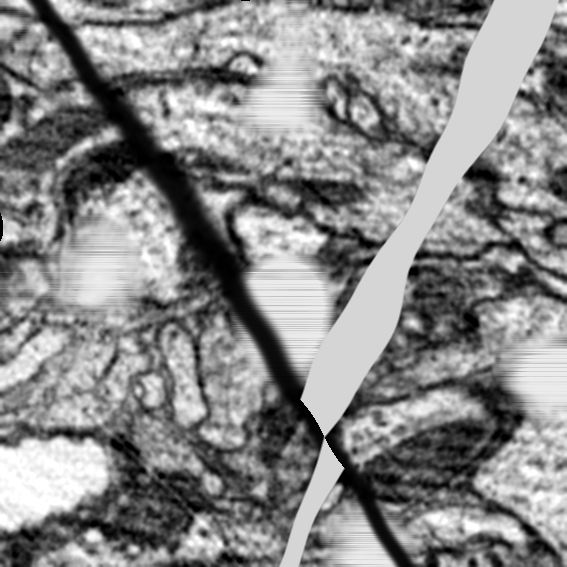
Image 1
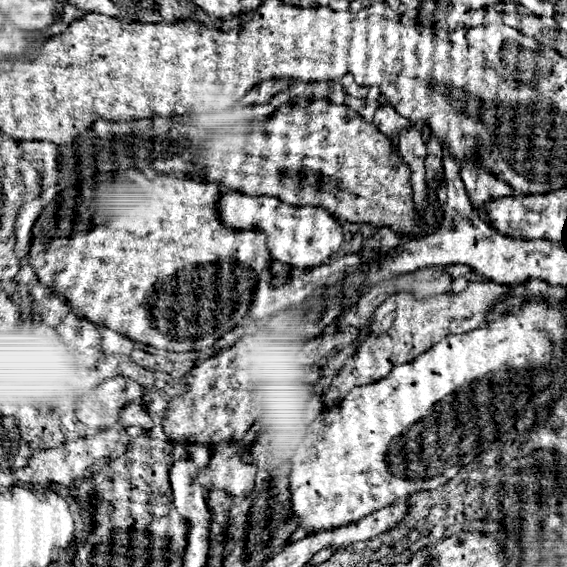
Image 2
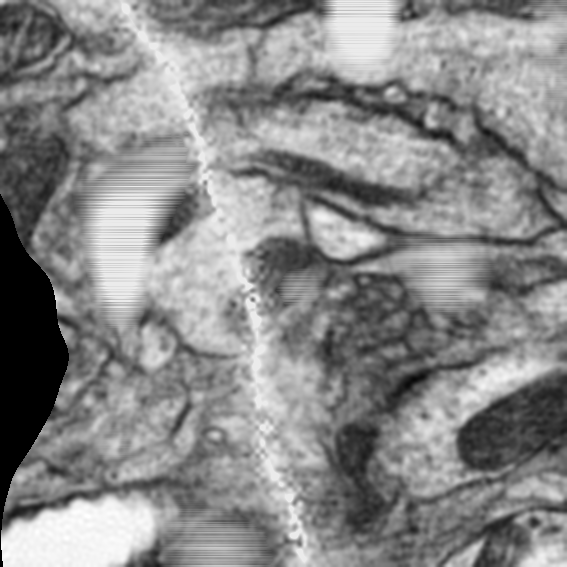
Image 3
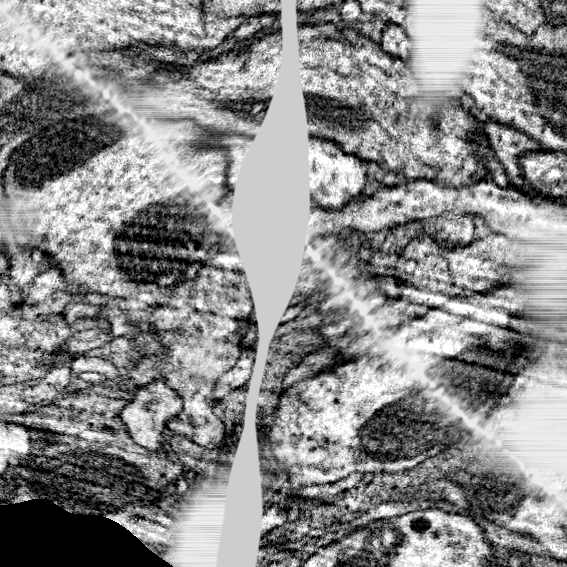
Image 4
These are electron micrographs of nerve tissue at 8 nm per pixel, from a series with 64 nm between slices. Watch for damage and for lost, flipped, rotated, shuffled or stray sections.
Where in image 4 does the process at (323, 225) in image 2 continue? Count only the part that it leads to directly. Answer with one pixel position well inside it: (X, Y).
(325, 171)

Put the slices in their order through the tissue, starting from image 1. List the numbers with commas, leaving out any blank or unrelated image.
1, 3, 4, 2

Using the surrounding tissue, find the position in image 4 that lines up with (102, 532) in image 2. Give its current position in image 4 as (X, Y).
(37, 453)

